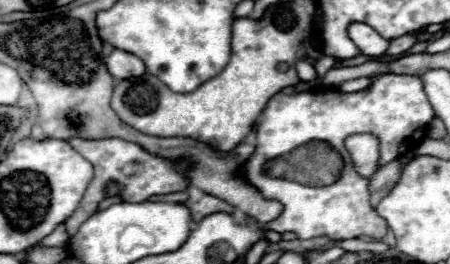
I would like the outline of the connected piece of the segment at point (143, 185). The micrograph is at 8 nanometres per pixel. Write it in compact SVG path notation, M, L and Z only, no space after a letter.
M72 138L68 140L86 160L92 162L94 166L94 180L90 182L90 186L84 192L84 198L80 202L80 206L76 208L76 212L66 220L66 230L68 234L74 234L78 230L78 226L82 222L86 222L94 212L100 200L104 200L104 188L108 180L116 180L124 186L122 190L122 198L126 202L144 202L154 194L170 194L170 192L178 192L178 190L186 190L188 180L184 178L184 162L180 164L172 164L164 158L152 156L148 154L144 148L136 146L134 142L126 142L120 138L108 138L108 140L82 140L82 138Z

